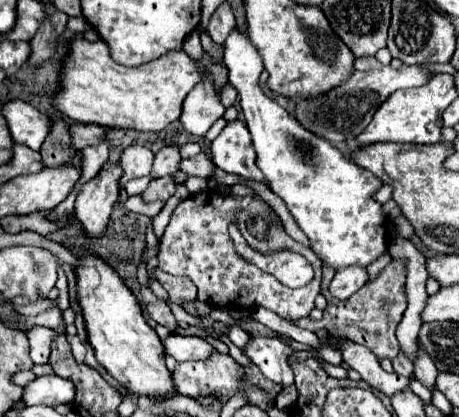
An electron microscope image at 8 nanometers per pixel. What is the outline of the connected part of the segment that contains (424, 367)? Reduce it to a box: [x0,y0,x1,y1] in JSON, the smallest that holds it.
[415,350,437,390]

